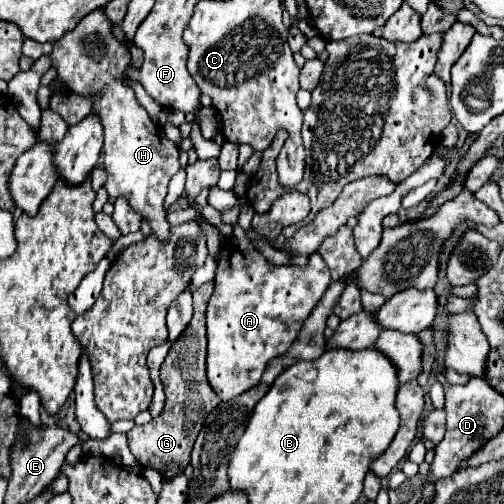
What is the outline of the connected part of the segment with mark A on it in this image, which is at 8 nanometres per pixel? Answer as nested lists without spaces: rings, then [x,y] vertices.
[[[224,238],[222,248],[216,260],[214,276],[214,294],[207,304],[206,332],[208,356],[206,356],[206,374],[212,390],[222,398],[222,402],[232,400],[260,382],[266,364],[272,358],[286,354],[286,350],[296,340],[304,320],[310,316],[322,294],[330,286],[330,272],[324,260],[318,254],[310,256],[308,266],[274,266],[248,238]]]

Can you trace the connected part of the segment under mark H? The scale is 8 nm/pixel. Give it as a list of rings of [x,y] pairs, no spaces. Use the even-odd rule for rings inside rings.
[[[104,8],[86,14],[74,30],[56,40],[50,60],[50,66],[56,68],[56,78],[66,82],[74,94],[82,98],[96,96],[92,112],[98,112],[104,126],[104,170],[108,174],[104,188],[110,198],[126,196],[130,206],[150,222],[152,232],[166,240],[170,224],[162,204],[170,178],[180,170],[178,148],[164,136],[162,128],[150,120],[148,112],[138,104],[134,90],[124,84],[126,68],[130,68],[130,52],[114,38]]]

